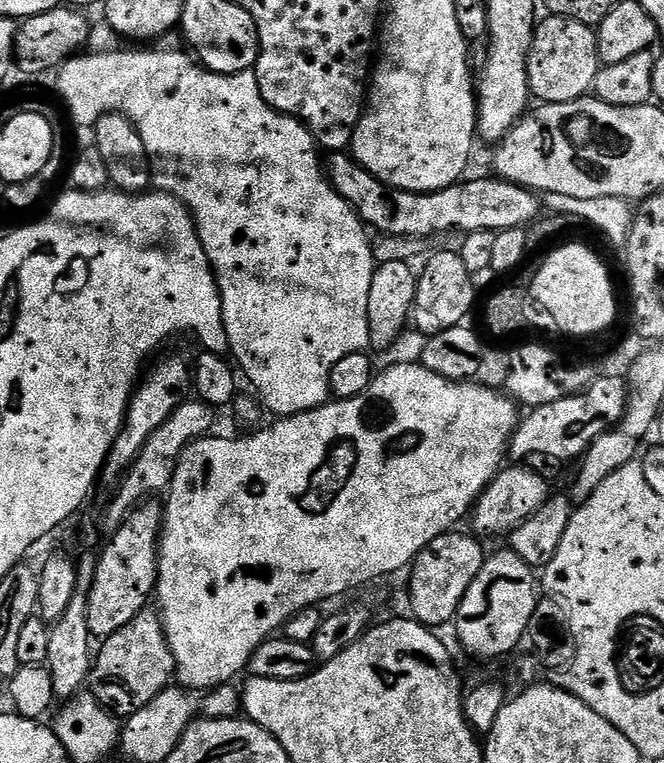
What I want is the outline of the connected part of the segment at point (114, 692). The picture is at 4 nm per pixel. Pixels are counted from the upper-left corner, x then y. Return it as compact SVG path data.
M159 611L139 612L122 630L103 637L101 644L104 645L101 648L99 645L90 673L90 693L101 707L117 717L134 715L173 683L176 659L168 645Z

